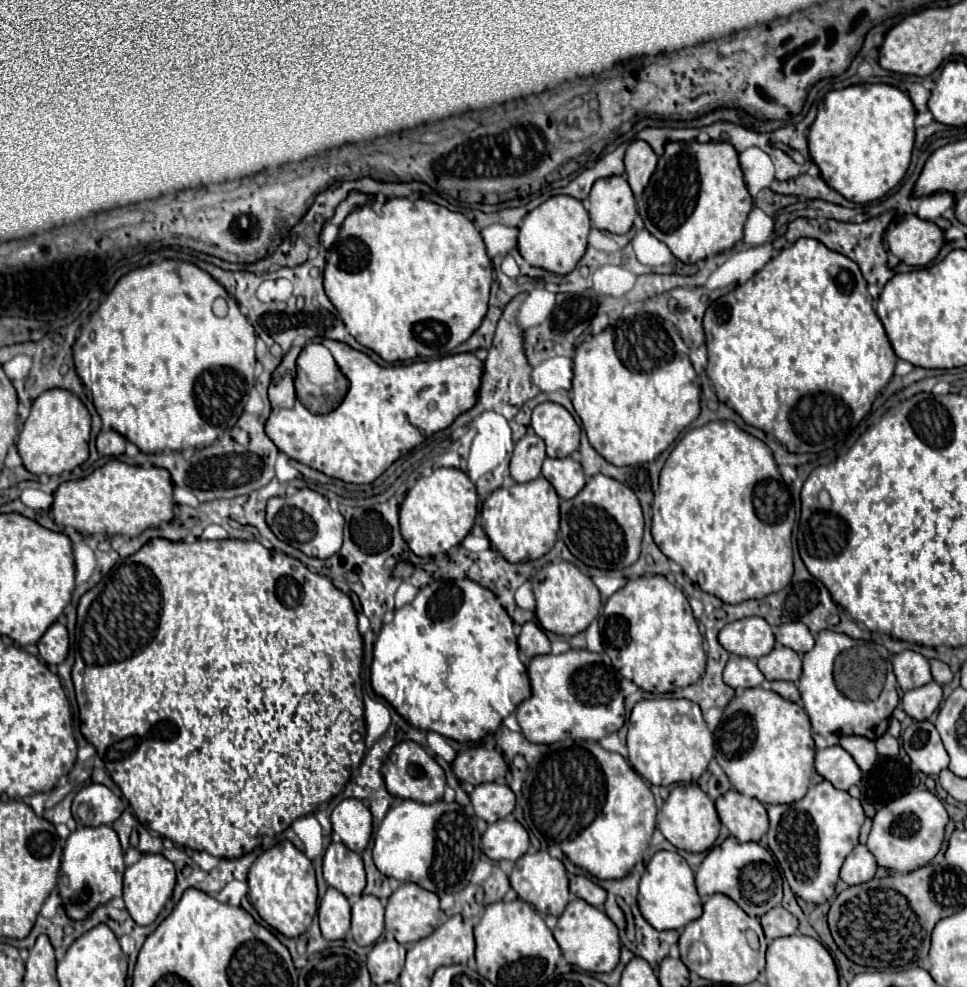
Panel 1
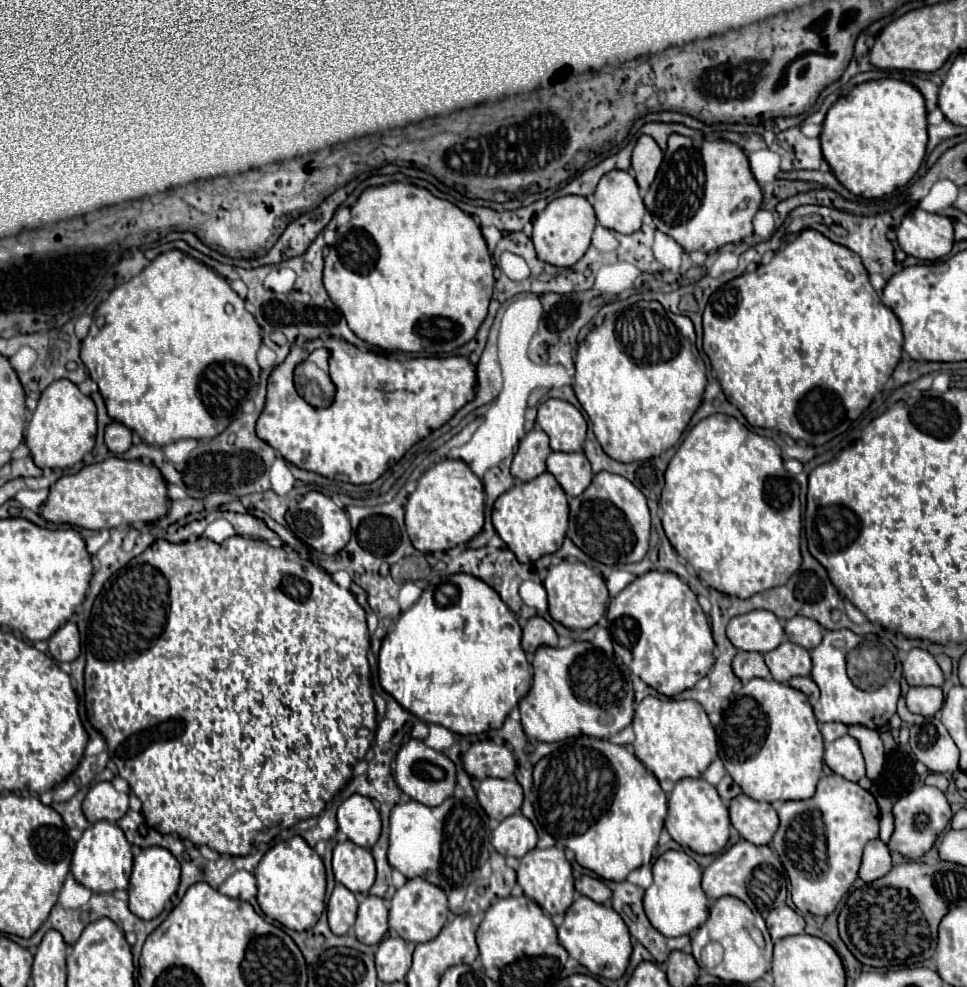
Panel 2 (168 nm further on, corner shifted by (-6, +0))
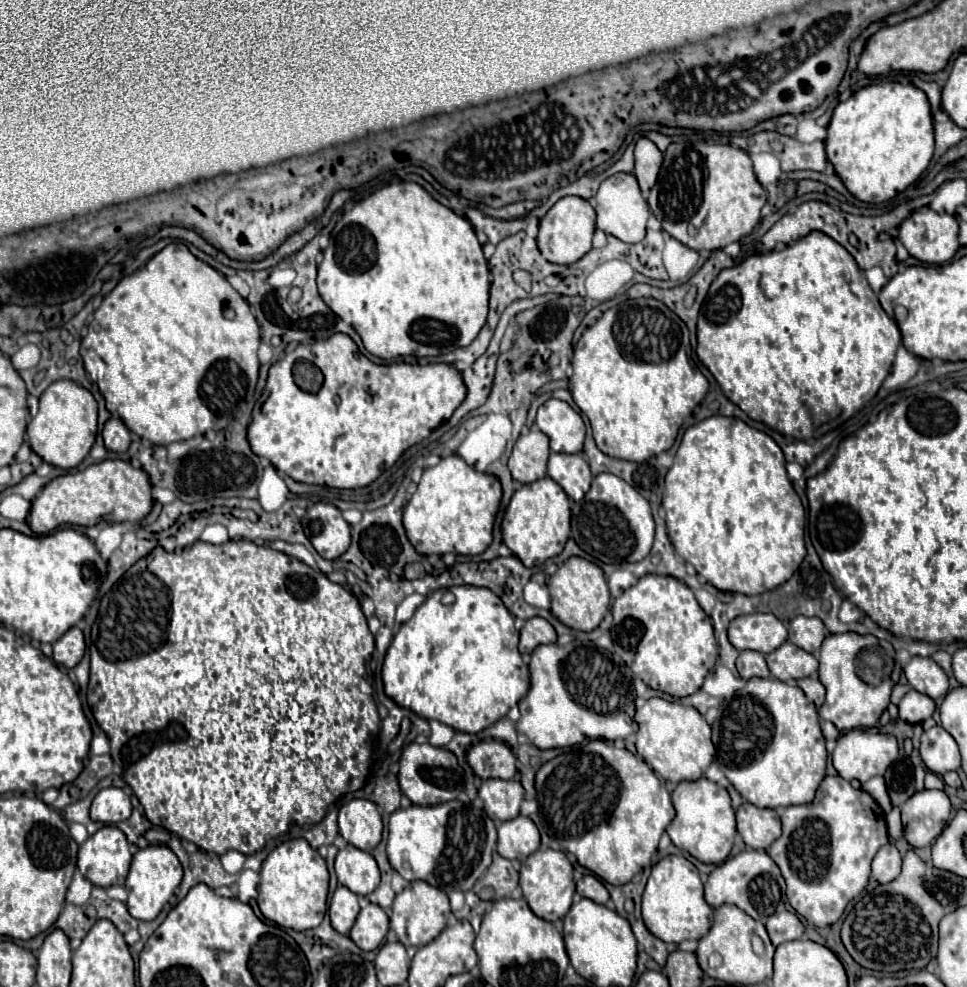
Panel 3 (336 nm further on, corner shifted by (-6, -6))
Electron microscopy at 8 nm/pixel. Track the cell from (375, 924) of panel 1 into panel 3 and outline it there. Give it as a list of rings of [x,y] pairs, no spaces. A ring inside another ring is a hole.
[[[369,903],[357,915],[357,921],[355,921],[349,937],[353,939],[353,943],[359,949],[373,951],[383,943],[387,929],[389,929],[389,917],[385,915],[385,911],[377,905]]]

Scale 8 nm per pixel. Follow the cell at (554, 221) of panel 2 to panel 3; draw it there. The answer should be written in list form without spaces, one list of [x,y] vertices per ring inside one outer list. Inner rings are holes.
[[[569,195],[569,197],[561,197],[541,219],[537,245],[547,261],[571,265],[591,249],[593,231],[595,231],[595,209],[589,205],[587,199]]]

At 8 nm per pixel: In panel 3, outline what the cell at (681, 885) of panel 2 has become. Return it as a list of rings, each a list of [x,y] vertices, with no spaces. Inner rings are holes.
[[[679,855],[663,857],[651,871],[643,893],[643,921],[665,943],[701,939],[713,925],[713,909],[703,899],[703,883],[697,867]]]

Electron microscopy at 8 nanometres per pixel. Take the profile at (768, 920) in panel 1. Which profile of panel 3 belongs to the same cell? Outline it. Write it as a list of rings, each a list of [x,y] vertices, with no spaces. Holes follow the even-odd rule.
[[[787,909],[773,913],[773,915],[767,919],[765,927],[767,927],[767,933],[769,933],[769,937],[771,937],[771,943],[773,943],[775,947],[781,945],[781,943],[785,943],[785,941],[801,939],[801,937],[803,937],[803,931],[805,931],[801,919],[799,919],[795,913],[787,911]]]

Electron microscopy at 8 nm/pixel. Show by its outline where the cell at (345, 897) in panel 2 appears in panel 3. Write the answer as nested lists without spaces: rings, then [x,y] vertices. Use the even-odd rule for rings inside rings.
[[[337,887],[337,891],[333,893],[331,905],[329,905],[329,917],[331,917],[331,925],[347,935],[355,923],[359,915],[359,901],[357,895],[353,891],[349,891],[347,887]]]

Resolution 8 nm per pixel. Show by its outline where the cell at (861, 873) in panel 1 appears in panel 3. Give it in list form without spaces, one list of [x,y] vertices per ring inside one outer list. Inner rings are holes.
[[[887,843],[877,851],[877,855],[873,859],[873,865],[871,865],[873,877],[879,883],[889,883],[895,877],[899,877],[901,863],[903,863],[903,859],[901,859],[901,853],[897,851],[897,847],[893,843]]]

